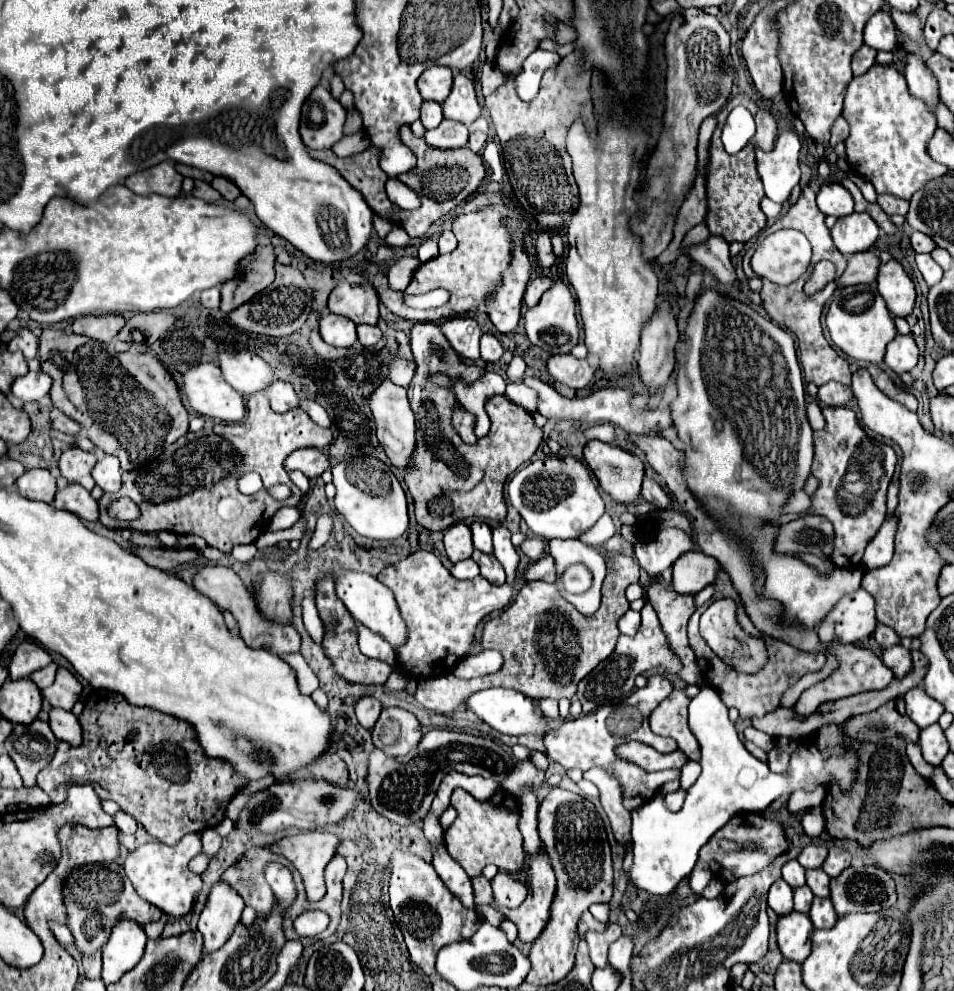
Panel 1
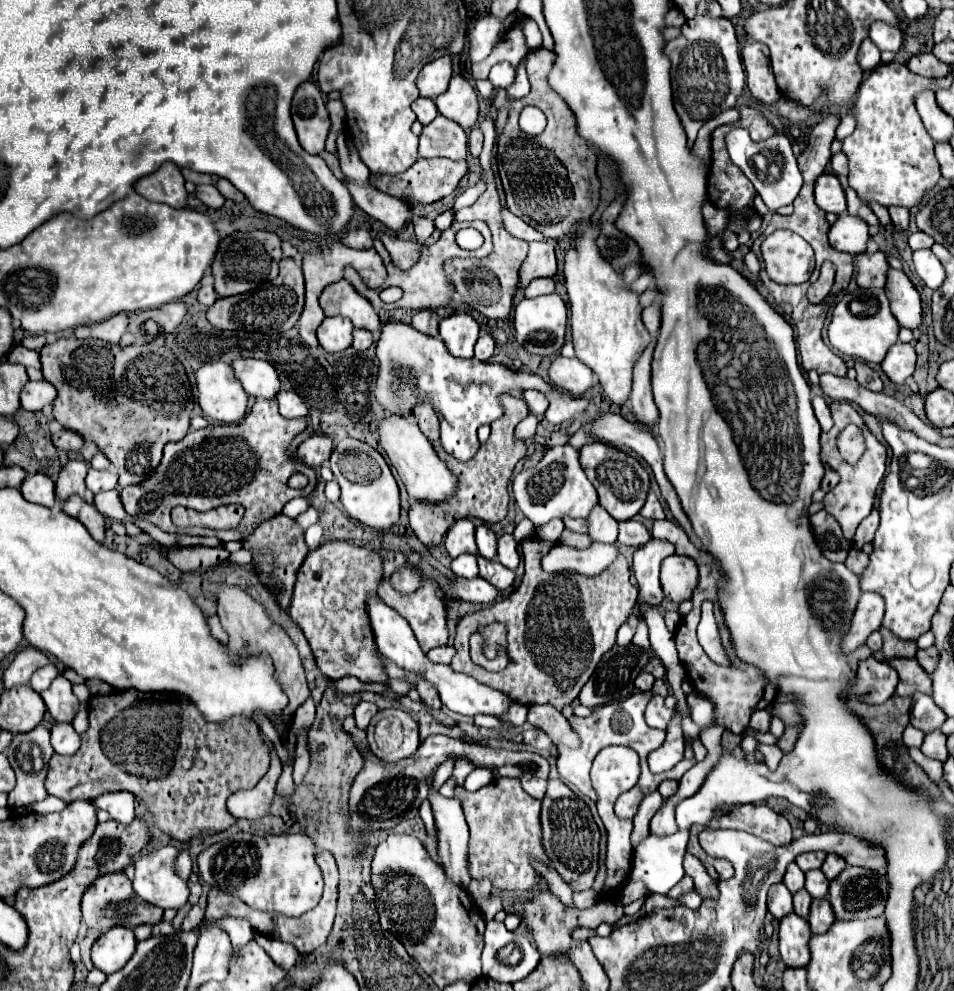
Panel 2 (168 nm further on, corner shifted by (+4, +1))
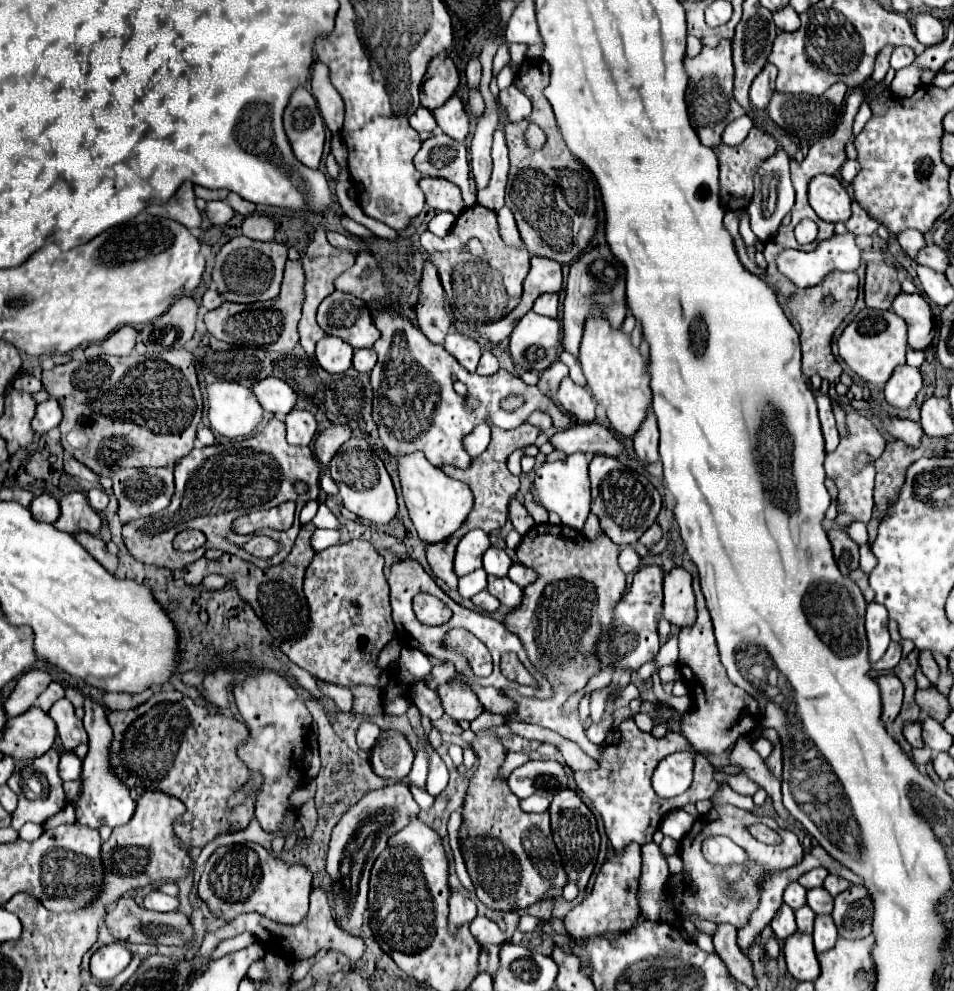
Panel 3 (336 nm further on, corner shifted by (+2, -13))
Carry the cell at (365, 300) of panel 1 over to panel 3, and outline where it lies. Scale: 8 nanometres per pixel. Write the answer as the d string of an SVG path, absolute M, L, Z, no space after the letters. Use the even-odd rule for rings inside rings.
M334 292L322 300L318 308L318 324L326 334L342 338L356 350L372 348L380 338L368 306L346 292Z

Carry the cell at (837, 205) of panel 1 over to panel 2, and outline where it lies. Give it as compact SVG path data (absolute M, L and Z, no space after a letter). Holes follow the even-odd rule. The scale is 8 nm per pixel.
M824 172L822 176L816 178L816 204L824 210L824 212L834 212L834 214L842 214L846 210L846 196L844 190L838 182L838 178L834 174Z

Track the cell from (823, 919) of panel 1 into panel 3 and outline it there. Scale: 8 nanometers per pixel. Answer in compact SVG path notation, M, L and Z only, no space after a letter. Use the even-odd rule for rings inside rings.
M816 916L814 920L814 948L816 952L830 950L838 940L838 932L832 916Z

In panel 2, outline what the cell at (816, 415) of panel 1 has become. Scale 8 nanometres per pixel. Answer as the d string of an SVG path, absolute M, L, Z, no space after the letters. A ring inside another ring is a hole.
M814 396L812 398L812 404L814 404L814 412L816 412L816 418L822 426L824 432L828 432L832 428L832 416L830 416L830 408L828 408L828 402L824 396Z

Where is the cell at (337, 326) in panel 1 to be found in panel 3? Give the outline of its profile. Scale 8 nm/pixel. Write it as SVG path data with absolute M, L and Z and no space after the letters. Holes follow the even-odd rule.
M324 336L316 344L316 358L318 364L330 374L342 374L352 366L352 346L346 344L342 338Z

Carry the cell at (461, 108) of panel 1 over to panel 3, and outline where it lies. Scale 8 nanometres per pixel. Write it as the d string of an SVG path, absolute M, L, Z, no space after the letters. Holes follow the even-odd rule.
M454 94L444 106L440 106L438 110L434 110L434 118L436 118L438 126L450 138L456 138L458 142L464 142L464 138L468 136L470 118L468 118L468 112L466 112L460 96Z

